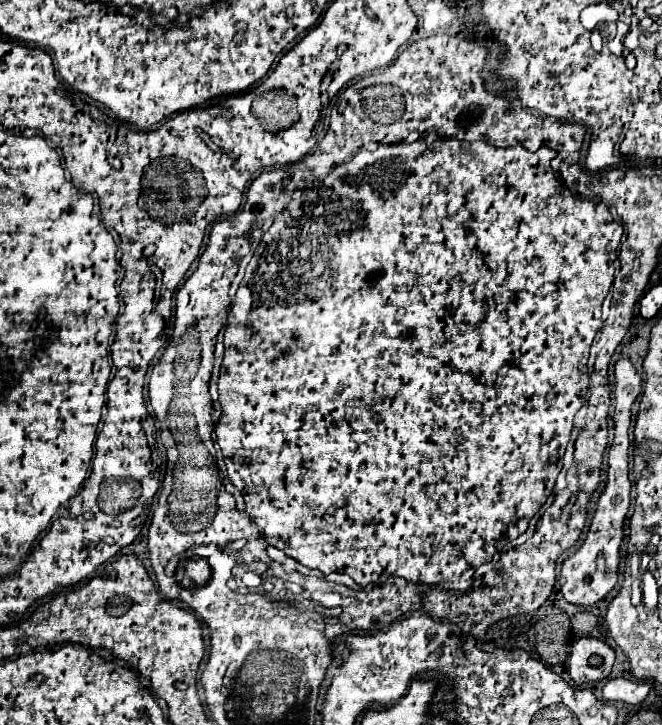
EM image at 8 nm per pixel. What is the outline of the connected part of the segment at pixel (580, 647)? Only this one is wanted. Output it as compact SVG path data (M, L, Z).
M580 637L568 657L568 673L576 685L606 679L612 665L614 649L596 637Z

